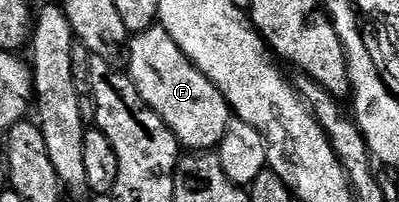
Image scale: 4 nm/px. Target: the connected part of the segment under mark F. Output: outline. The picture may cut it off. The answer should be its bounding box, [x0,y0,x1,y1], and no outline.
[126,26,234,154]

